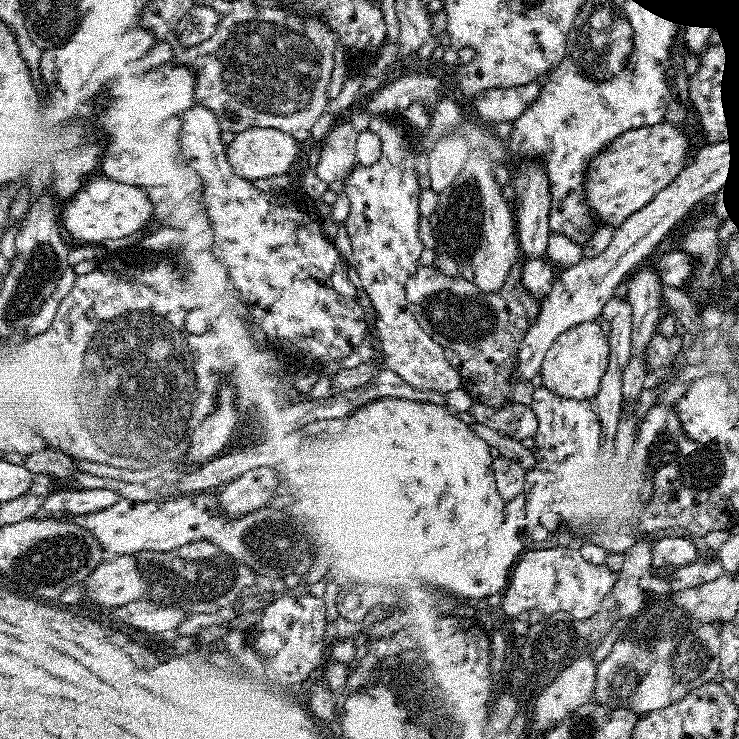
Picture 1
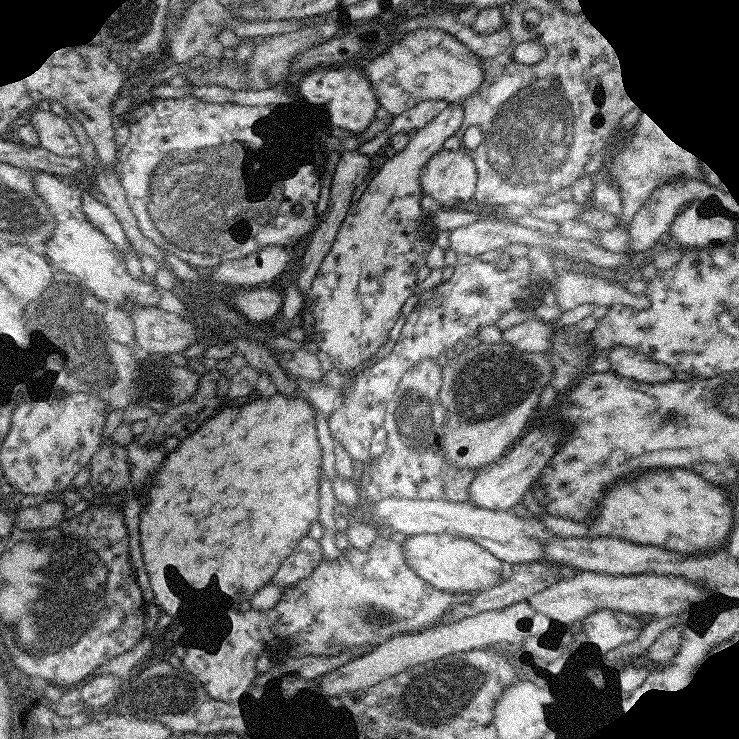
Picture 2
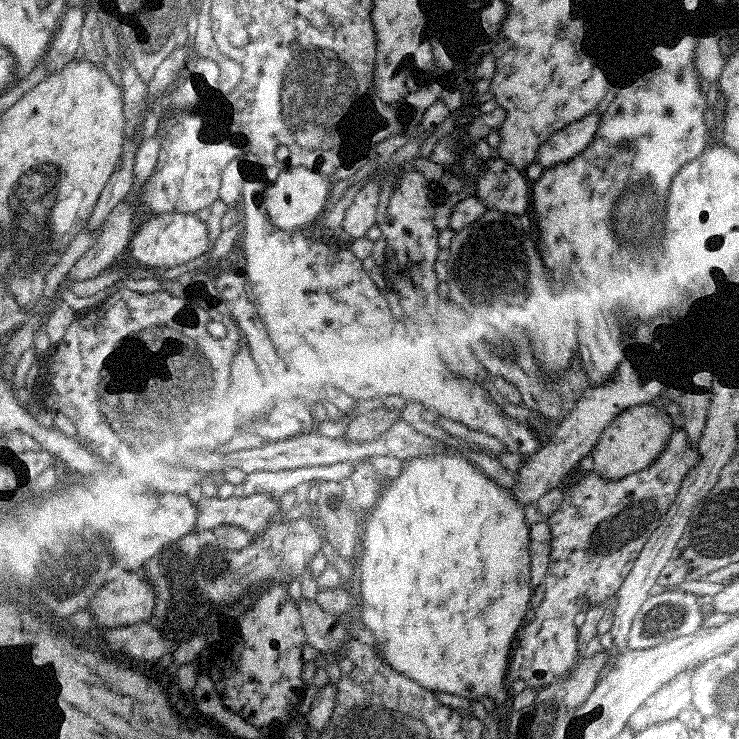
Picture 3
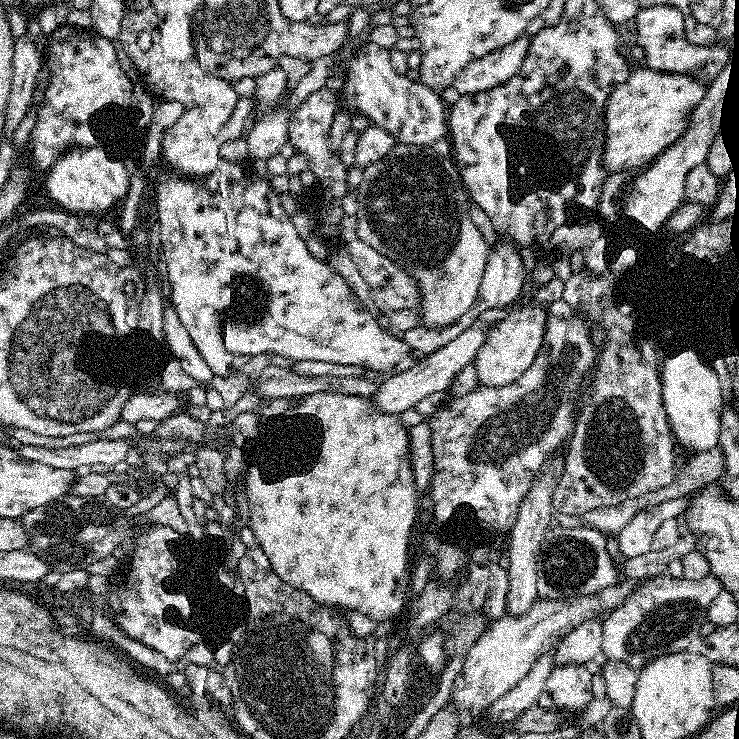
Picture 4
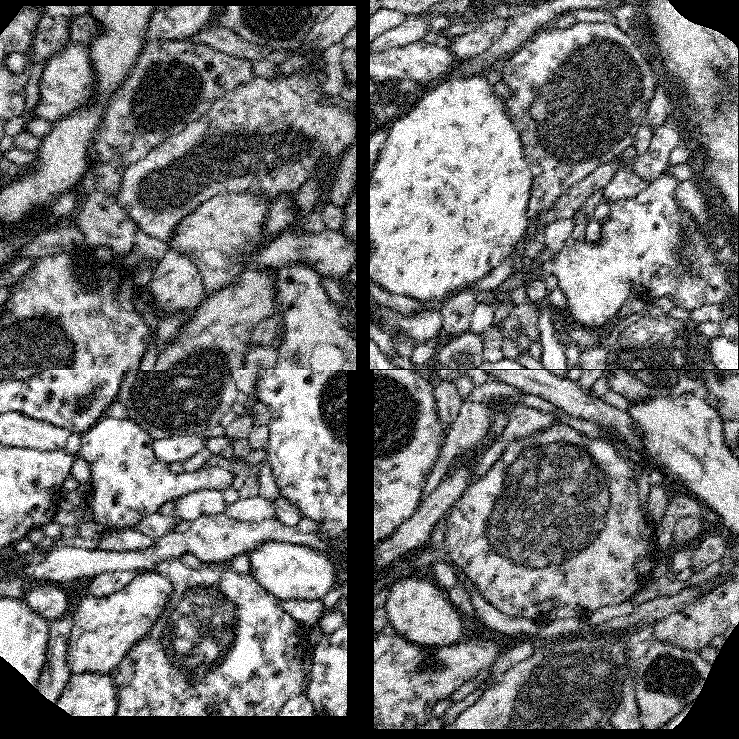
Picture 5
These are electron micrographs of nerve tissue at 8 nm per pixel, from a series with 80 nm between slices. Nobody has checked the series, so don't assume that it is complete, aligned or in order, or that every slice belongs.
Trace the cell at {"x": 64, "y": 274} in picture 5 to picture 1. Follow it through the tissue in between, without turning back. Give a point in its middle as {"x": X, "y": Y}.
{"x": 614, "y": 81}

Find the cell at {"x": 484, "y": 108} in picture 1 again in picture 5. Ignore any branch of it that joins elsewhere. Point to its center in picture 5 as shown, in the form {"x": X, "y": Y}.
{"x": 12, "y": 428}

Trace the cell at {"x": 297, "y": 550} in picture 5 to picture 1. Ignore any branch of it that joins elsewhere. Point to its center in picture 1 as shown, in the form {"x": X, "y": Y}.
{"x": 264, "y": 152}

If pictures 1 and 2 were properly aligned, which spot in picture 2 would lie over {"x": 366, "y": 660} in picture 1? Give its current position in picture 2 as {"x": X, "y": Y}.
{"x": 70, "y": 531}

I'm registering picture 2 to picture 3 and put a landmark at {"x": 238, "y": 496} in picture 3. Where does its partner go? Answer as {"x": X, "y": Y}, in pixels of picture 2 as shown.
{"x": 155, "y": 308}

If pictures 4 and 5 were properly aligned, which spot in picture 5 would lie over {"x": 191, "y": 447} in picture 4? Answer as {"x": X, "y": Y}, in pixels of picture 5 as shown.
{"x": 494, "y": 362}

